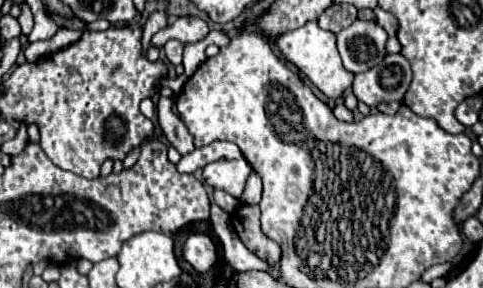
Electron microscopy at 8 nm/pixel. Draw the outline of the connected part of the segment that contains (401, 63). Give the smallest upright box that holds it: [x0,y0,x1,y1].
[354,54,412,108]

